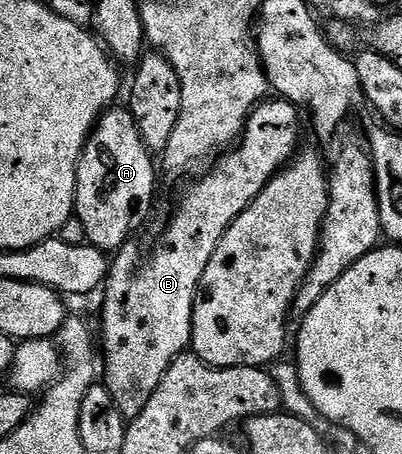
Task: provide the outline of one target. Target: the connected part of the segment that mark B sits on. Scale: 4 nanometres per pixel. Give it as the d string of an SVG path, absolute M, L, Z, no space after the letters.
M267 98L250 113L250 117L246 120L246 125L238 138L238 143L233 145L225 154L213 161L211 170L207 176L202 176L182 197L178 200L178 205L174 208L174 217L170 220L170 225L166 228L166 233L158 240L158 245L154 248L150 260L146 260L142 264L142 256L138 253L138 248L134 242L127 242L118 249L113 257L110 266L110 275L106 278L104 285L104 293L106 297L102 300L102 340L100 336L100 356L106 359L106 380L104 387L108 390L108 394L112 396L112 402L116 402L116 410L120 410L120 414L128 422L134 420L140 410L144 410L144 406L148 406L148 398L152 398L152 394L156 390L156 386L160 386L160 378L164 378L164 374L168 370L168 366L172 366L175 358L183 355L191 347L190 335L192 334L192 314L194 313L194 300L198 296L198 287L200 286L200 278L204 278L204 270L208 270L208 262L212 262L212 254L216 254L216 246L220 242L220 238L224 238L224 234L232 226L232 222L236 222L236 218L240 218L240 214L246 207L251 204L255 198L264 190L264 186L268 186L268 182L277 172L281 172L291 160L294 159L299 151L298 144L298 115L299 109L293 104L289 104L281 98Z

